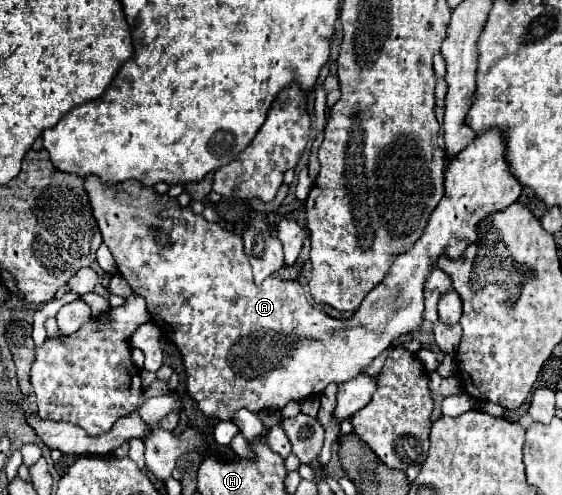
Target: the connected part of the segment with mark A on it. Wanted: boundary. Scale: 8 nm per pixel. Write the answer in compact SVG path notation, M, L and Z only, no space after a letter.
M499 133L477 135L461 157L453 157L445 171L445 195L433 211L423 235L391 265L385 279L369 291L361 307L351 319L339 321L315 307L299 281L281 281L277 277L265 279L263 285L253 283L249 261L245 261L243 239L221 229L217 223L205 221L189 207L181 207L177 199L159 195L155 189L139 181L123 181L115 187L103 183L99 177L85 177L85 191L93 209L93 217L109 247L119 273L131 285L133 293L145 297L151 319L171 337L183 355L187 371L187 393L197 401L205 415L217 415L229 421L241 407L249 411L283 409L289 401L303 401L323 393L329 383L345 383L365 373L371 361L381 355L395 339L407 337L423 325L423 287L427 275L439 267L441 255L447 253L451 261L477 241L479 223L493 213L507 209L519 199L521 185L505 165L505 147Z

